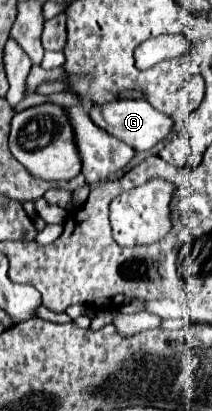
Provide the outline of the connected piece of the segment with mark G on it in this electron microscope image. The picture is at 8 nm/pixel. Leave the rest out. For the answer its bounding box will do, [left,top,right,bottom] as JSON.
[88,101,172,151]

